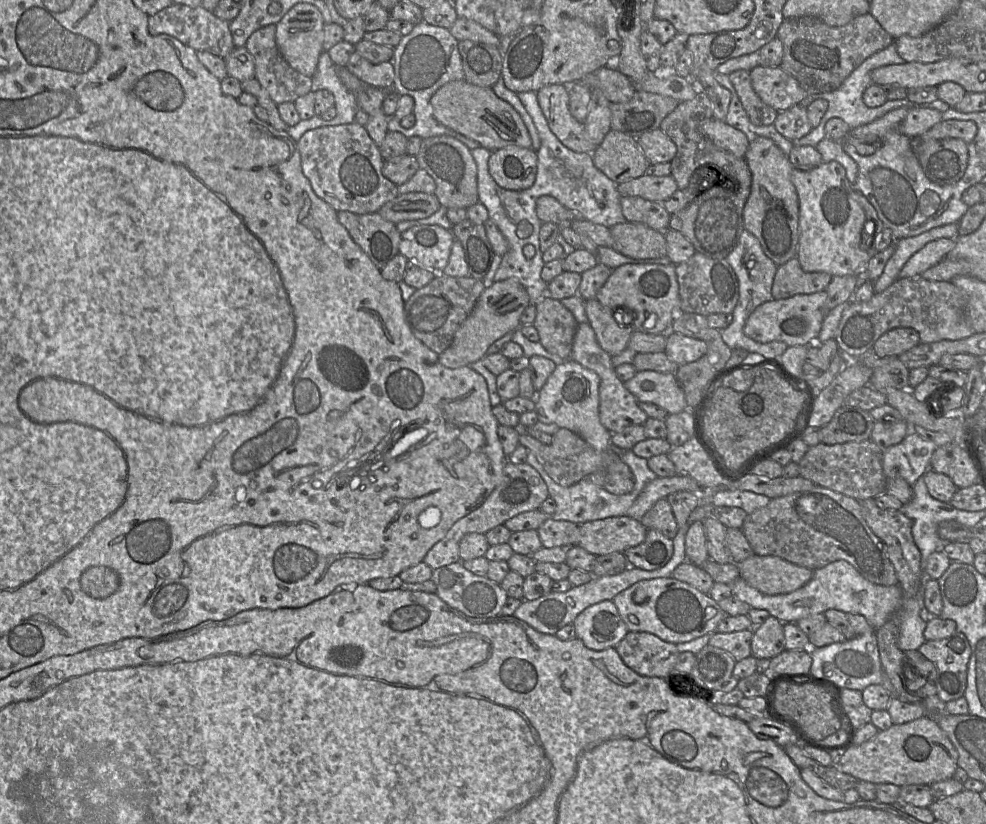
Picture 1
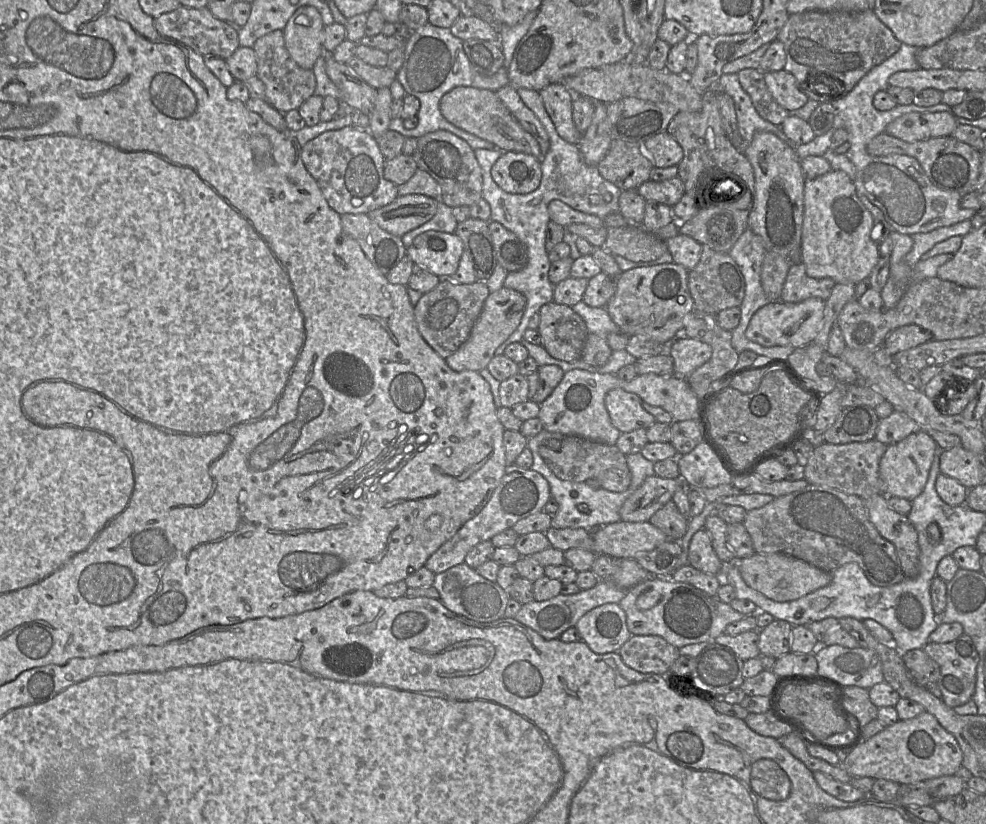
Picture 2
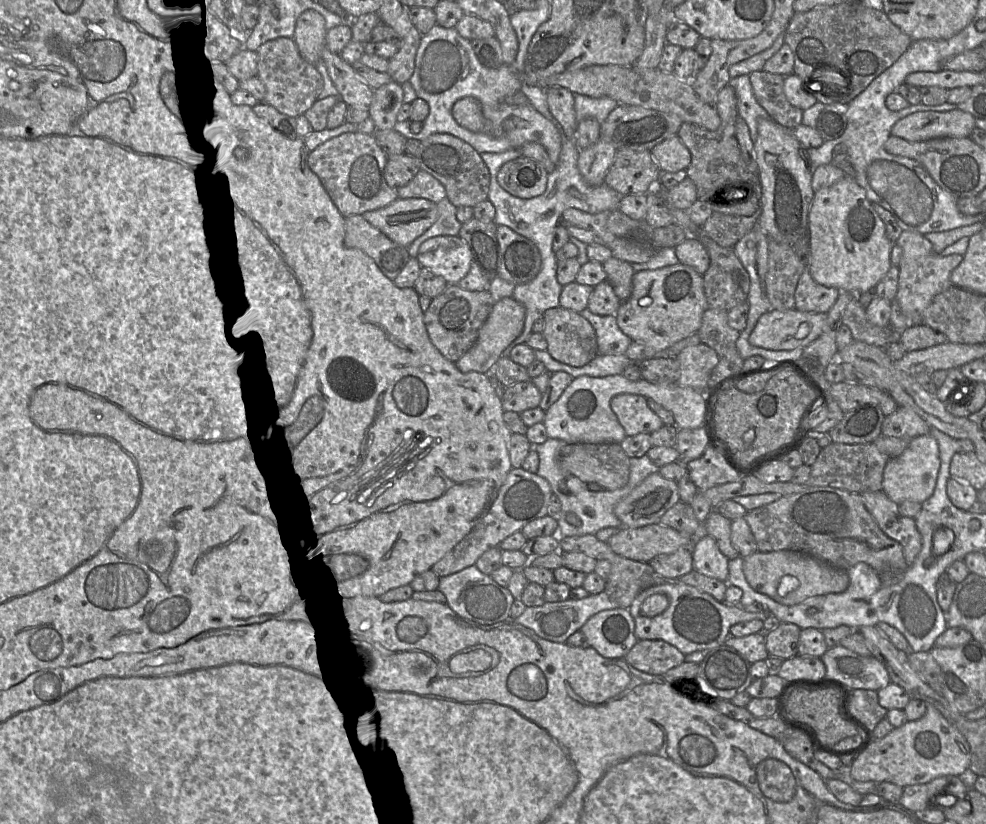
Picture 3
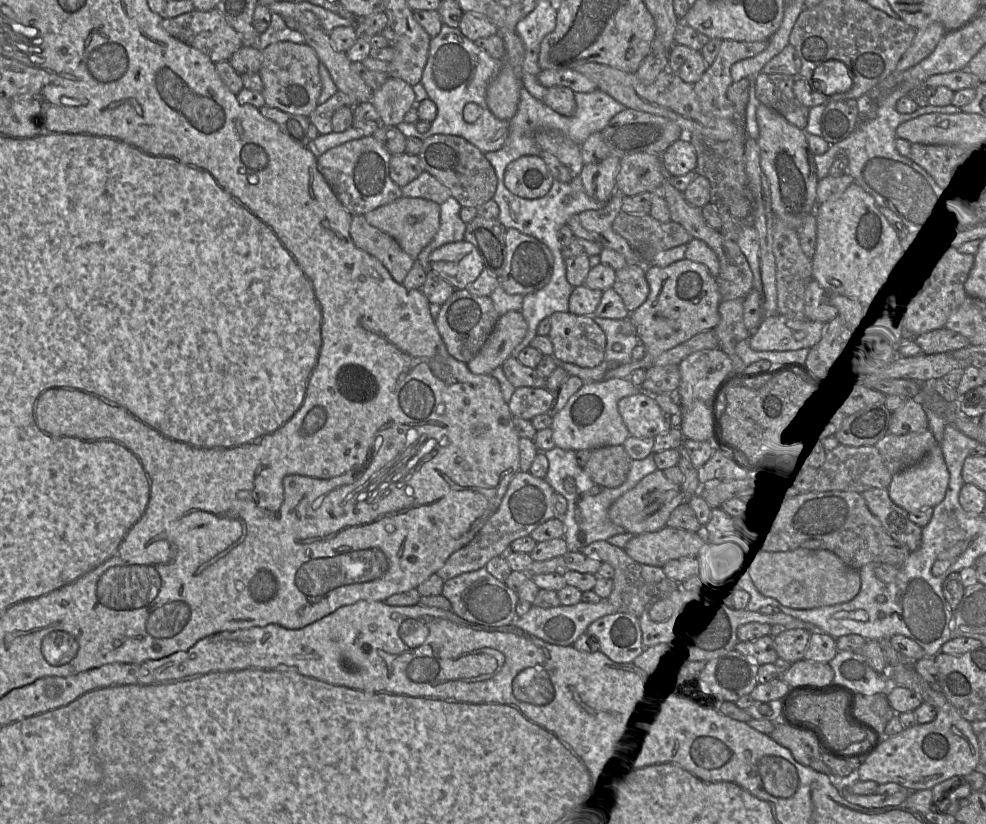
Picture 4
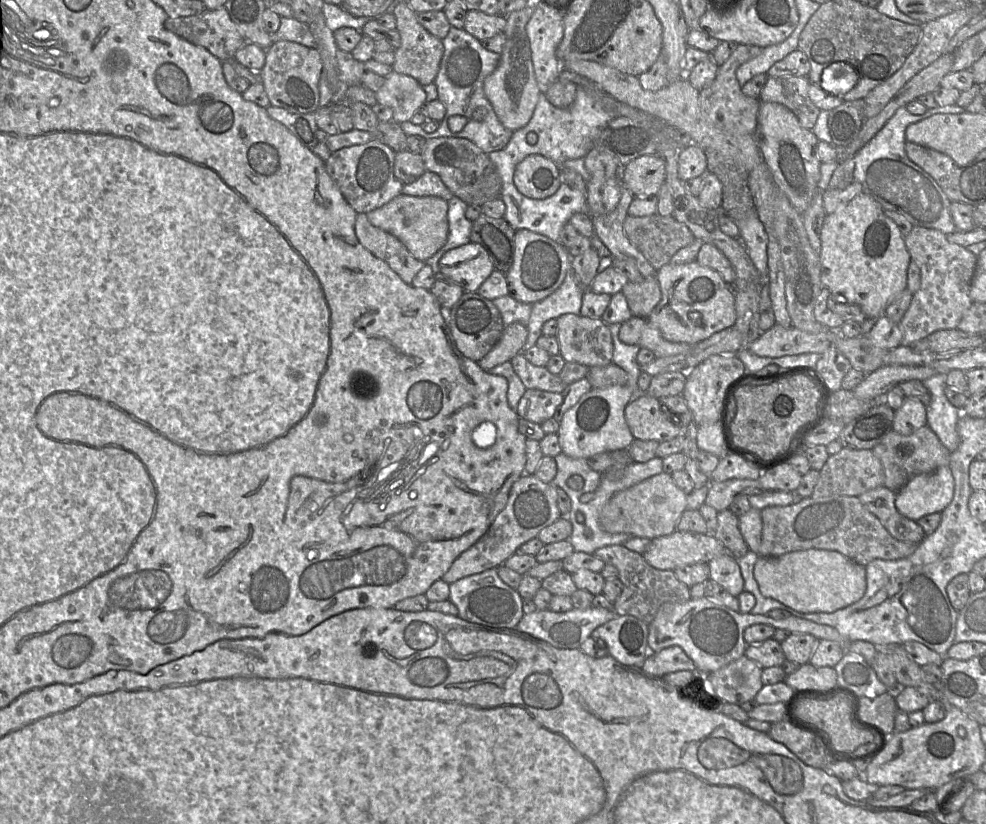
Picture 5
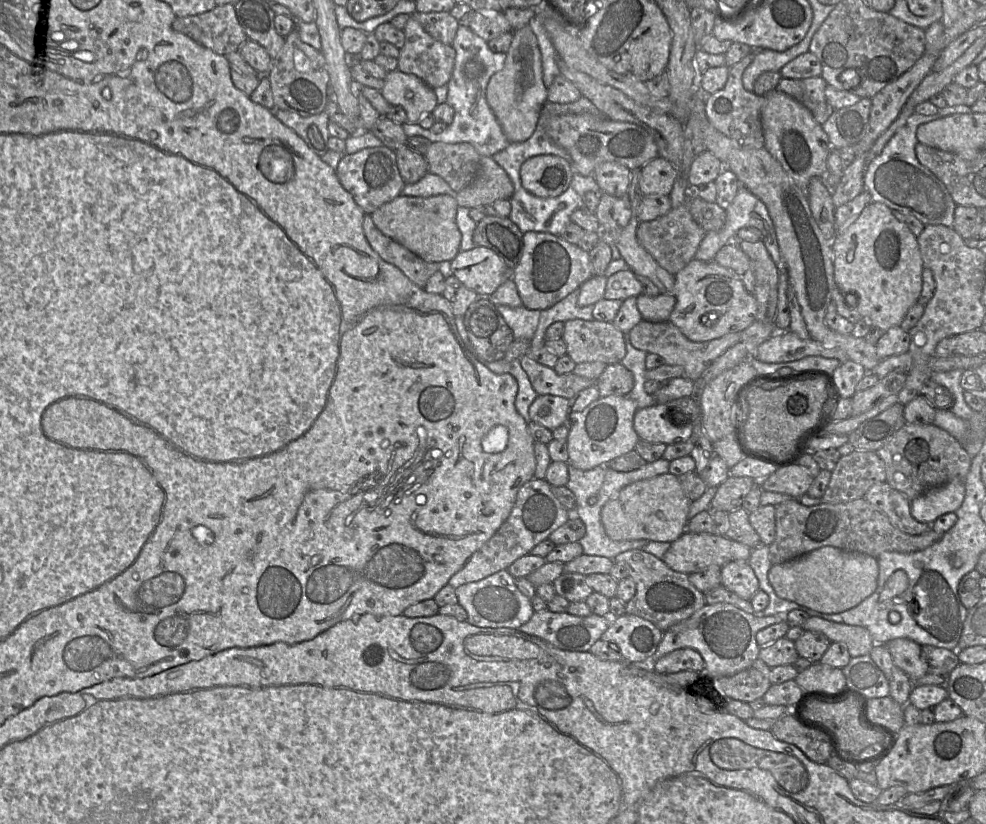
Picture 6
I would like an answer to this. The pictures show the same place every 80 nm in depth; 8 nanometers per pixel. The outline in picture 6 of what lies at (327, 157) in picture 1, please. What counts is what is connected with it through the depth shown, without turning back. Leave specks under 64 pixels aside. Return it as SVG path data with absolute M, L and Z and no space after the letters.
M384 145L365 148L353 154L343 154L335 171L342 186L368 215L401 195L406 185L398 169L395 150Z

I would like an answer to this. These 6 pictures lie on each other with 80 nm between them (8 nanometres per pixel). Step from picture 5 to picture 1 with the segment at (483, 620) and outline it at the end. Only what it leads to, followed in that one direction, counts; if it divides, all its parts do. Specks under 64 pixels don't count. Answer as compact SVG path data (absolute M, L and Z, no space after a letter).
M455 562L432 572L431 580L436 585L436 595L447 605L469 617L488 618L502 615L501 609L508 596L499 584L468 571L462 563Z

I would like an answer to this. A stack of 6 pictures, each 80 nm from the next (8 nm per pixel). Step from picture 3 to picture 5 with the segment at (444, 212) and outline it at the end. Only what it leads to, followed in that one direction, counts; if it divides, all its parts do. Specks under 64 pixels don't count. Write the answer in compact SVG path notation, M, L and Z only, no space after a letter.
M453 196L448 200L449 232L445 245L426 264L437 266L440 257L448 250L467 244L470 241L472 222L465 217L468 204Z

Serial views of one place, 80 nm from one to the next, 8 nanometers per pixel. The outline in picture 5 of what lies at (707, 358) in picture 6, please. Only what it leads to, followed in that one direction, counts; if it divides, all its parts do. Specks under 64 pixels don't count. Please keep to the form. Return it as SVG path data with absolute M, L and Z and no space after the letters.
M632 317L621 324L619 339L625 344L646 348L657 358L687 353L695 345L670 342L646 319L638 317Z

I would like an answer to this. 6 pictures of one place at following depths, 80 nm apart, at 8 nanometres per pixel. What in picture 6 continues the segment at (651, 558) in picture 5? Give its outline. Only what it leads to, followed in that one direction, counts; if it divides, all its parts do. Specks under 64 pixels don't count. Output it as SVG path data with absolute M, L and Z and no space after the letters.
M685 531L670 543L662 561L672 570L689 575L710 566L721 569L730 562L748 562L751 551L745 544L725 536Z

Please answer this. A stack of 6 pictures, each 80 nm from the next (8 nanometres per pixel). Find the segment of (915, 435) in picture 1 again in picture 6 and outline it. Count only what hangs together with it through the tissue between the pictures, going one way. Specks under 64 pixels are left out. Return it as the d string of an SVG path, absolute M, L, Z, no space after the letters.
M953 479L932 488L910 502L911 514L921 523L932 524L938 517L955 513L965 497L964 481Z

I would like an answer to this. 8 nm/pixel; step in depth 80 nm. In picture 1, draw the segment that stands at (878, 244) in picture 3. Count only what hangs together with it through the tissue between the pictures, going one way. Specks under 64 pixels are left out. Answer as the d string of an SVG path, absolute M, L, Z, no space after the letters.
M834 161L803 171L793 169L791 181L799 199L799 241L797 259L805 272L825 272L831 276L857 276L867 270L872 253L860 247L867 221L865 211L855 199L856 191L844 167Z

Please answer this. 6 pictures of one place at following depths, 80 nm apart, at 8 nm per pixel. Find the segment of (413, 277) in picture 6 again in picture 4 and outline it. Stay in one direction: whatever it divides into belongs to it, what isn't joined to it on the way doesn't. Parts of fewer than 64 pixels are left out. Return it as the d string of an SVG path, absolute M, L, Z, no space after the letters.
M364 215L352 216L350 235L358 248L377 258L392 278L402 284L416 260L391 236L370 225Z

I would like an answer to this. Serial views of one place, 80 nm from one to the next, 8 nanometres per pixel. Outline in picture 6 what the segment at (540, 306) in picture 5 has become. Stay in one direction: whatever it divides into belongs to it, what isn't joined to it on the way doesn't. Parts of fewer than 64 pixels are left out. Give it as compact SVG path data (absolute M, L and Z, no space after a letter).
M579 289L570 293L554 306L540 312L539 323L533 338L529 343L529 349L542 348L546 340L547 328L555 323L565 323L569 320L593 321L592 307L578 306Z

